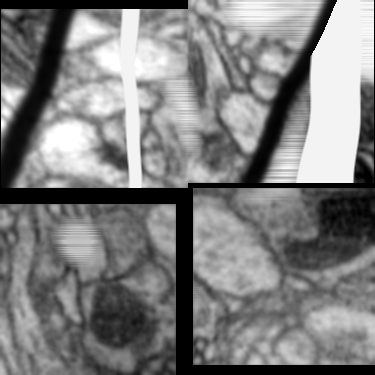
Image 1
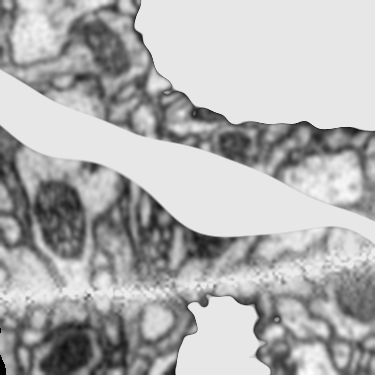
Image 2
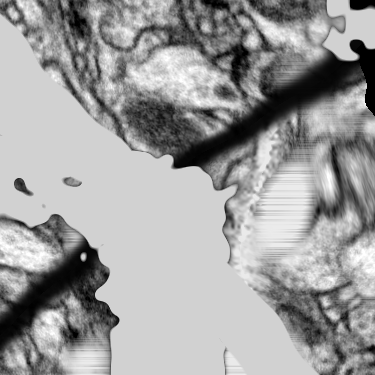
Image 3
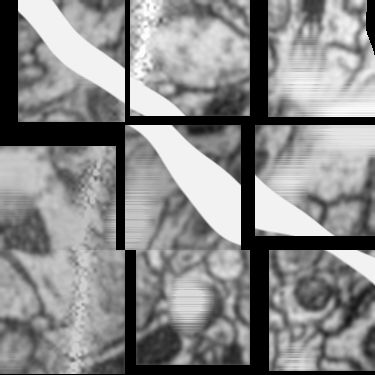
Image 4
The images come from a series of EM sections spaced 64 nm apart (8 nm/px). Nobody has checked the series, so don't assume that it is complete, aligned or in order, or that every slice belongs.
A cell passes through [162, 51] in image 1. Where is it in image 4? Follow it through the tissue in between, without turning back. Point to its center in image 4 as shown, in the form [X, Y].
[226, 266]

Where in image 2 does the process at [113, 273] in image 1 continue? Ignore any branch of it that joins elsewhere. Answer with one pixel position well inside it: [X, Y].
[77, 312]

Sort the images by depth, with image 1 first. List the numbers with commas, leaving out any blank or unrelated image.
1, 2, 3, 4

